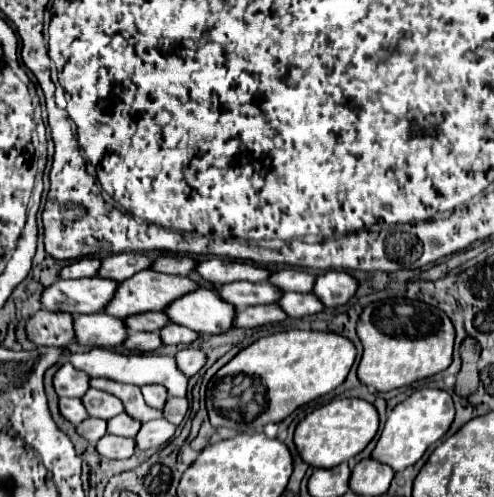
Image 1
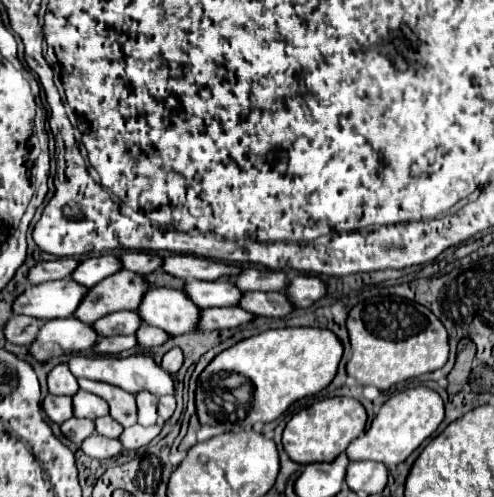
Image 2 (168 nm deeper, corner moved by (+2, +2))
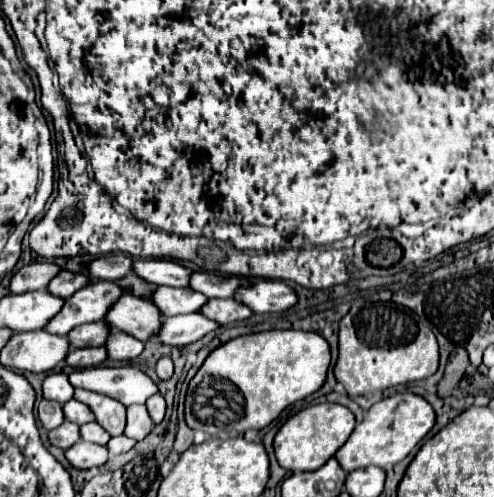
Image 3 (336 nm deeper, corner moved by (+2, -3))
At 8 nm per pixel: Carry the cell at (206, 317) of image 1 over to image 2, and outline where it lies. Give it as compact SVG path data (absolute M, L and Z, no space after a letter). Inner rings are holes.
M154 288L142 296L138 306L142 324L162 328L170 336L186 334L194 330L200 308L190 304L190 298L182 290Z

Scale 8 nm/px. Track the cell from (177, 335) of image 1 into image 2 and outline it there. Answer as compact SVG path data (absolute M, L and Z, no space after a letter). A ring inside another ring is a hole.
M140 326L136 330L136 340L140 346L160 346L168 340L170 336L166 336L166 332L160 332L160 328L150 328L150 326Z

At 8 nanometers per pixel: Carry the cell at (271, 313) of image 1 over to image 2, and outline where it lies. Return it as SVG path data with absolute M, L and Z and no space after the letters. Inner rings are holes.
M228 306L228 308L206 308L200 310L200 318L196 324L198 332L204 330L224 330L224 328L236 328L246 322L250 322L254 316L238 306Z

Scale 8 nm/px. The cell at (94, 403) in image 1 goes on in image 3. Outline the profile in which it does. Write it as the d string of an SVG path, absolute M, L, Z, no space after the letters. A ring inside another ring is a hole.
M70 399L68 403L62 405L62 409L64 409L64 417L68 421L72 421L72 423L84 425L84 423L94 421L94 413L90 413L90 407L88 405L82 405L82 401Z

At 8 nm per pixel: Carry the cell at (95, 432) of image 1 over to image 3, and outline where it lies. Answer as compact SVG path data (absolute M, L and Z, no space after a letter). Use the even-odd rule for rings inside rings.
M64 421L60 427L56 427L54 431L48 433L48 439L52 445L60 447L60 449L70 449L74 443L78 443L80 437L80 425L72 423L72 421Z

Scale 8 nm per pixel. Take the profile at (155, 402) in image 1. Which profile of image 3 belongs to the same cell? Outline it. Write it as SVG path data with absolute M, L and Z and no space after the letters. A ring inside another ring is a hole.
M130 405L128 407L128 423L124 435L142 441L150 431L154 423L150 421L150 415L146 413L146 405Z

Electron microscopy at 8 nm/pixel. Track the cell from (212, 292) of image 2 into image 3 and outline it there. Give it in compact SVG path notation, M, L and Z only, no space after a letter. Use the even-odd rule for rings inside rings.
M158 287L152 295L152 301L162 311L162 315L182 315L196 313L206 305L206 297L202 293L194 293L194 289L174 289L174 287Z

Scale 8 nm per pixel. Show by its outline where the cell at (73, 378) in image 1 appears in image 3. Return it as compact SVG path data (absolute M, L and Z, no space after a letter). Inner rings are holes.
M50 373L44 379L44 397L50 401L58 401L58 403L66 403L70 401L74 395L74 387L68 381L68 375L64 373Z

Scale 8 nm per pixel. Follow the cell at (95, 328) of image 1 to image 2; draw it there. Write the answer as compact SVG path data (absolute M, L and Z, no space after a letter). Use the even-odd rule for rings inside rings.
M68 316L68 318L42 322L38 336L28 346L28 354L38 362L46 362L62 354L90 352L94 342L96 342L96 332L92 330L92 326L74 320L74 316Z

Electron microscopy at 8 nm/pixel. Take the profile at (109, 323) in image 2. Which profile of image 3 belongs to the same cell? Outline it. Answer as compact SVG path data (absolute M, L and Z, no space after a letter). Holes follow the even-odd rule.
M98 321L98 323L88 323L88 325L80 325L78 329L72 329L68 339L74 349L100 347L106 343L108 335L110 335L110 325L106 325L106 321Z

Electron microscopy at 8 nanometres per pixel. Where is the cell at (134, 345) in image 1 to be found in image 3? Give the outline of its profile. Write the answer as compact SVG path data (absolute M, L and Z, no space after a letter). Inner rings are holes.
M90 347L90 349L72 349L66 357L66 363L84 369L84 367L96 367L108 359L106 347Z

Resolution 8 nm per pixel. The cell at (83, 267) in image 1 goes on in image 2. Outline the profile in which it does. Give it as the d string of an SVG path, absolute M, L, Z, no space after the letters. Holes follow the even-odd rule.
M58 258L58 260L50 260L50 262L38 262L36 266L30 268L28 272L28 284L36 286L48 280L62 280L68 278L70 272L78 266L78 260L74 258Z

